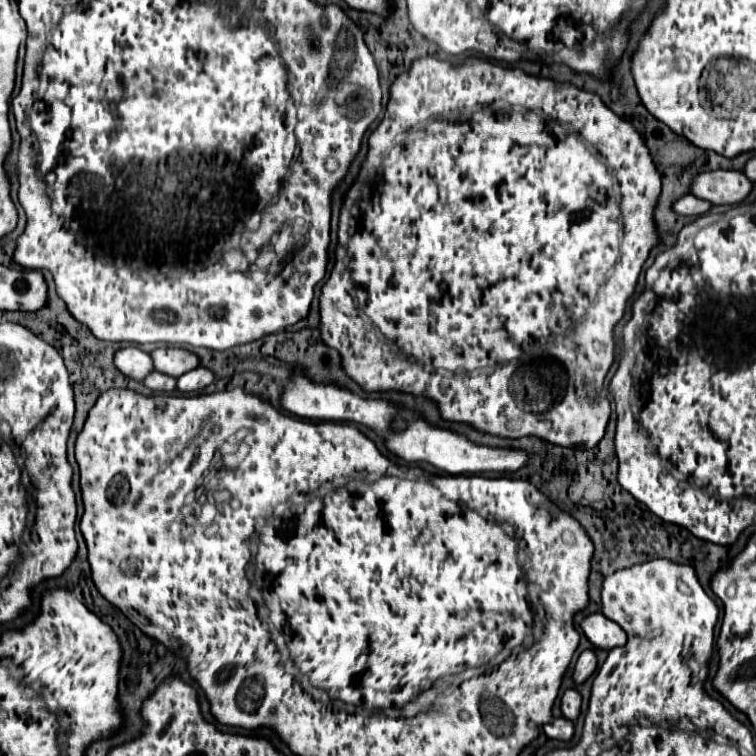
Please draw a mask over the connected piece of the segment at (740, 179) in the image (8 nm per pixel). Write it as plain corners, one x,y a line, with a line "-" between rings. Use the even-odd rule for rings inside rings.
714,170
696,176
692,194
712,204
740,204
750,194
752,186
754,182
738,170

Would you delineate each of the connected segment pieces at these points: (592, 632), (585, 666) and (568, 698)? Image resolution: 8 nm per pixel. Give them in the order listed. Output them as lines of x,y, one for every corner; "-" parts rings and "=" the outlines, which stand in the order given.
592,614
582,620
582,630
586,638
600,650
612,650
618,646
624,646
628,636
626,632
612,620
608,620
604,614
=
592,650
582,652
580,658
578,658
578,662
576,662
574,674
572,674
574,682
576,682
576,684
584,684
584,682
594,674
596,666
598,666
598,658
596,658
596,654
594,654
=
570,688
564,692
562,696
562,702
560,702
560,708
562,708
562,714
570,720
576,720
580,716
580,708
582,708
582,696
578,690

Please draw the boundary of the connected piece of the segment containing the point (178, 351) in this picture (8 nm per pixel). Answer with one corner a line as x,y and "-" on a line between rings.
158,348
152,352
154,368
168,376
182,376
200,364
200,358
184,348

